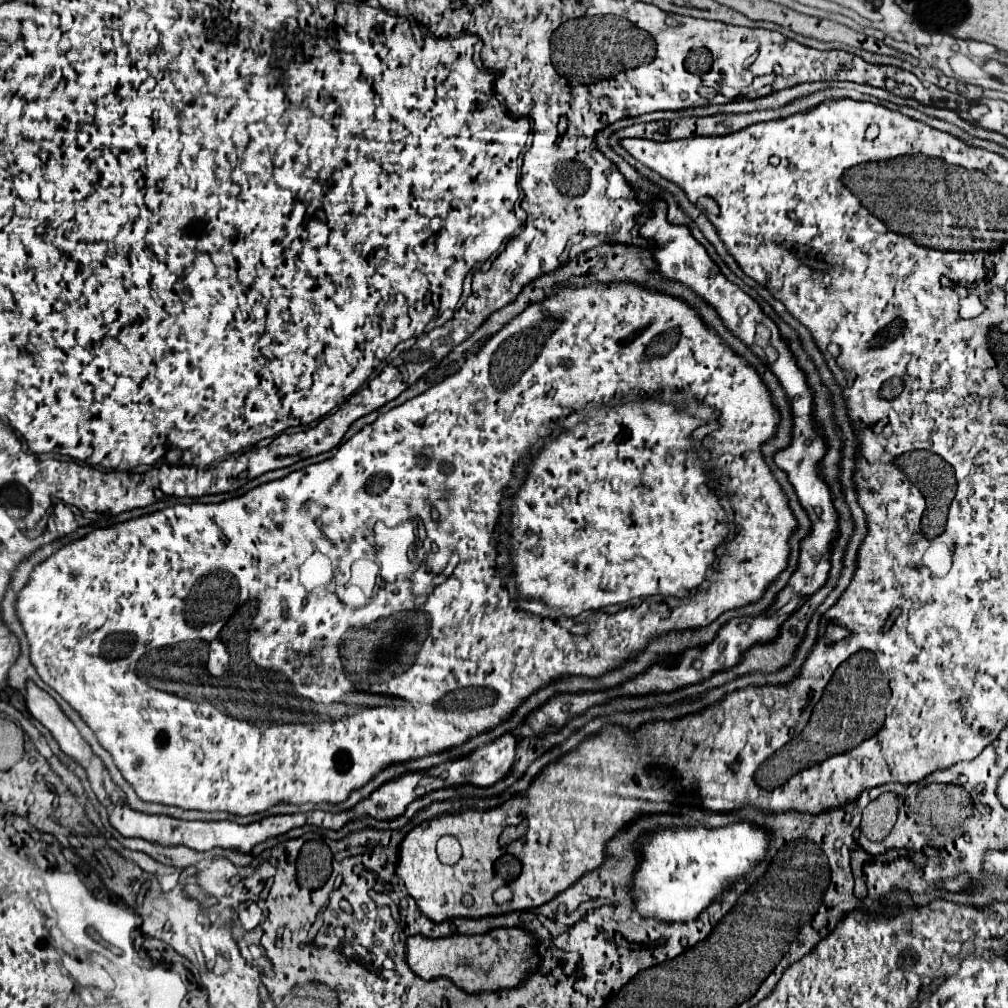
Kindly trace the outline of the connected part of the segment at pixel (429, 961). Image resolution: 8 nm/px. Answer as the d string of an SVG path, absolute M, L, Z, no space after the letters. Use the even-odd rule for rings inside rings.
M492 929L482 935L450 935L442 939L414 935L408 939L406 955L410 969L422 979L450 977L464 991L476 993L520 985L524 977L540 964L536 945L536 939L524 929ZM530 943L534 943L534 951L530 951Z

